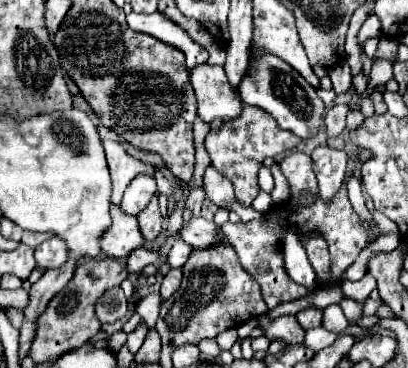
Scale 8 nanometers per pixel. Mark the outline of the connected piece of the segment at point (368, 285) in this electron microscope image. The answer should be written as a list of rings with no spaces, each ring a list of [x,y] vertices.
[[[367,272],[367,274],[365,274],[361,280],[357,280],[357,282],[345,280],[345,284],[341,284],[341,290],[343,290],[343,294],[345,294],[347,298],[353,298],[353,300],[357,300],[357,302],[363,304],[363,302],[369,298],[369,292],[375,290],[375,286],[377,286],[375,278]]]

